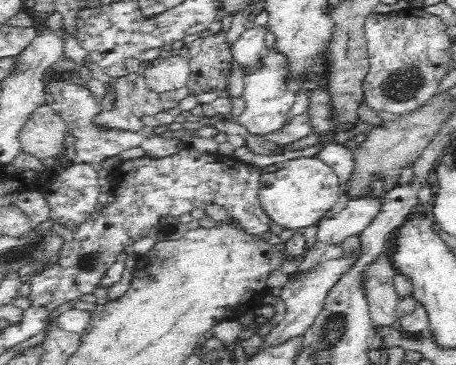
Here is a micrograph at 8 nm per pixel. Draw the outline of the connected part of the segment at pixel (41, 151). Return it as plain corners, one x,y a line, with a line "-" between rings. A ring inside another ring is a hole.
45,102
31,111
18,139
23,152
42,159
60,153
66,131
59,113

